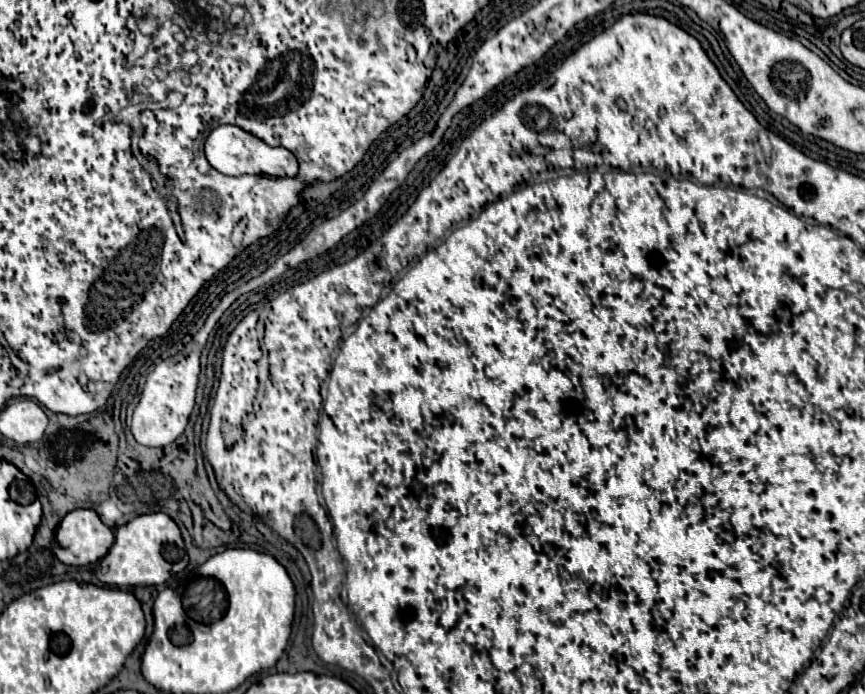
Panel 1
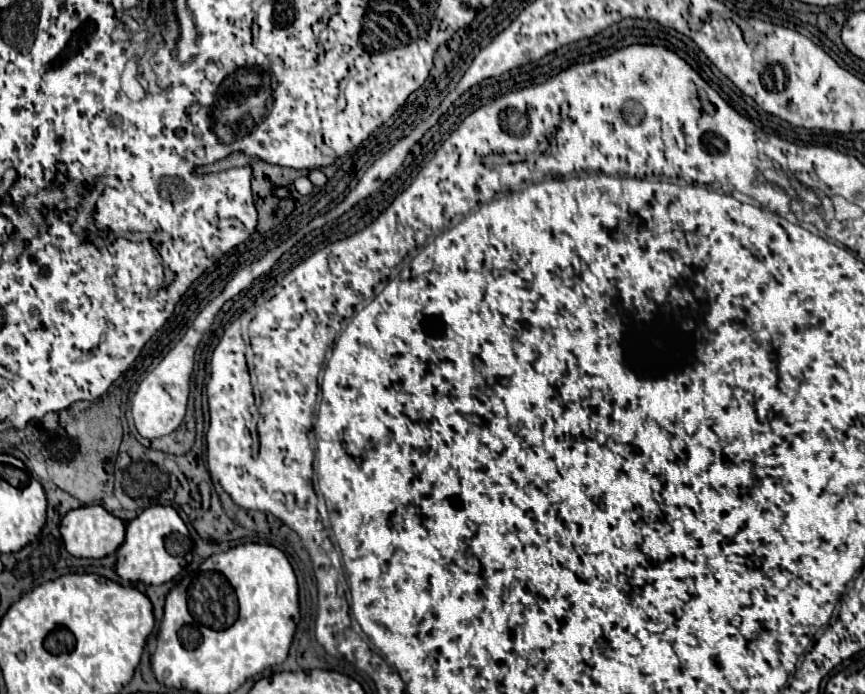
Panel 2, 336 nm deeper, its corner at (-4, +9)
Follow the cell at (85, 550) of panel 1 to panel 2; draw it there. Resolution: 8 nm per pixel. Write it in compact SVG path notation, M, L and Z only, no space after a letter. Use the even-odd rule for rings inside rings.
M90 505L90 507L78 507L74 511L70 511L60 525L60 533L62 533L62 541L66 545L66 549L74 555L74 557L86 557L86 559L100 559L106 555L116 553L116 549L124 543L124 535L126 535L126 525L122 519L114 517L112 513L108 513L104 507L100 505Z

